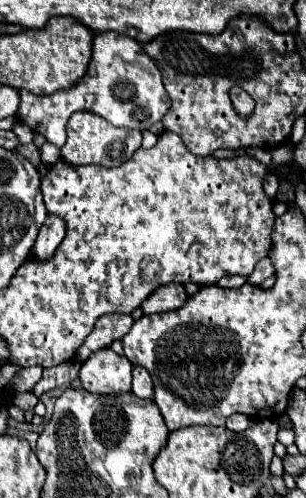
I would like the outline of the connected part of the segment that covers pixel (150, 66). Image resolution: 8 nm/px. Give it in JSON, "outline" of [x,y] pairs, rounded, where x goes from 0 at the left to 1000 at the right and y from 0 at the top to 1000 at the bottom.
{"outline":[[[317,64],[304,80],[304,116],[278,153],[252,165],[252,177],[180,185],[167,193],[114,193],[69,185],[69,209],[56,237],[108,265],[127,265],[186,297],[212,285],[212,249],[239,225],[291,221],[356,241],[389,257],[480,261],[520,245],[559,213],[559,197],[533,177],[526,145],[507,124],[474,108],[467,92],[435,76],[382,64]]]}

